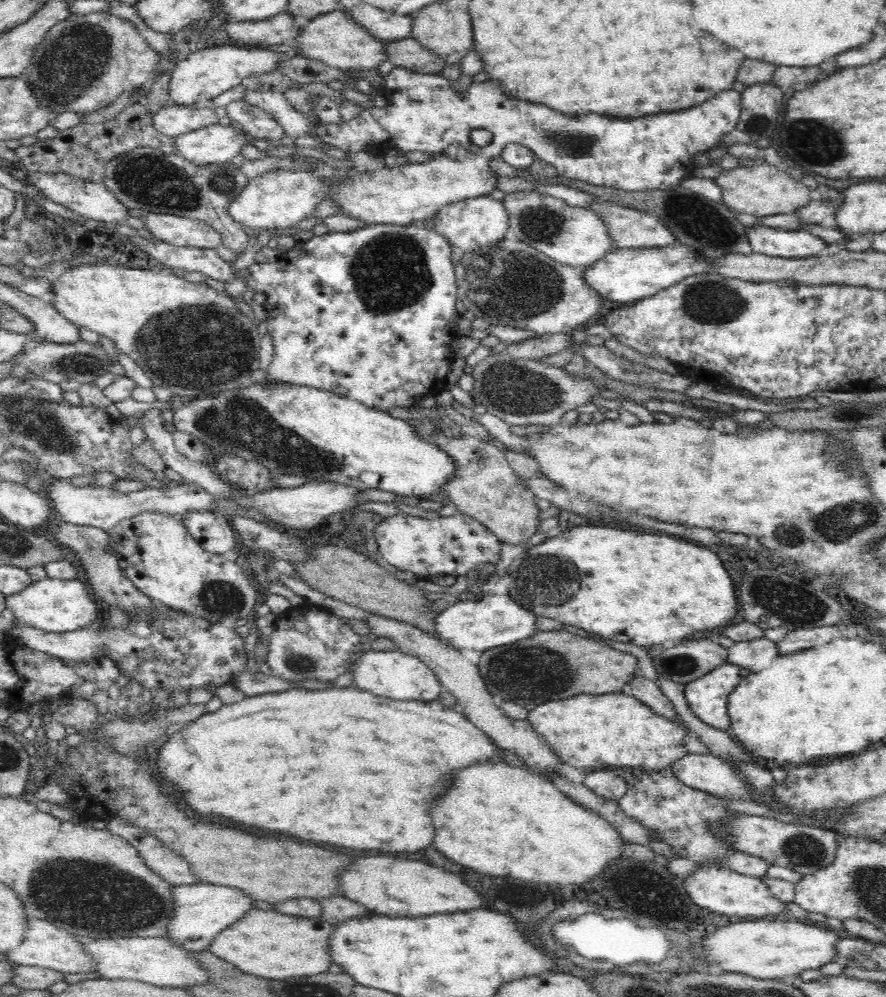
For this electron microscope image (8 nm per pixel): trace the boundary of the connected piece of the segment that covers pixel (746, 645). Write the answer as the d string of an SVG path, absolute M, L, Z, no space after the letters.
M765 637L736 642L733 647L729 648L729 662L748 670L749 673L767 669L780 655L782 654L778 642Z

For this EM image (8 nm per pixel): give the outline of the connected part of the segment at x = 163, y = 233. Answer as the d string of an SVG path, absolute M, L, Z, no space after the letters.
M142 213L139 217L154 240L174 248L221 247L220 236L204 222L172 214Z

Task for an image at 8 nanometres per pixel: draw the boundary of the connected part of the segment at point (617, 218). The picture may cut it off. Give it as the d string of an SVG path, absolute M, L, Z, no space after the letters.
M589 203L586 207L604 223L612 249L650 249L668 247L674 244L674 236L658 216L642 209L626 208L608 203Z

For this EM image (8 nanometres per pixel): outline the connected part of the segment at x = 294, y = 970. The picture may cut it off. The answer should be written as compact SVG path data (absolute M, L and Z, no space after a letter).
M254 908L241 921L223 930L208 950L246 974L274 980L312 976L328 972L334 964L331 940L336 931L336 925L323 916L308 918Z

